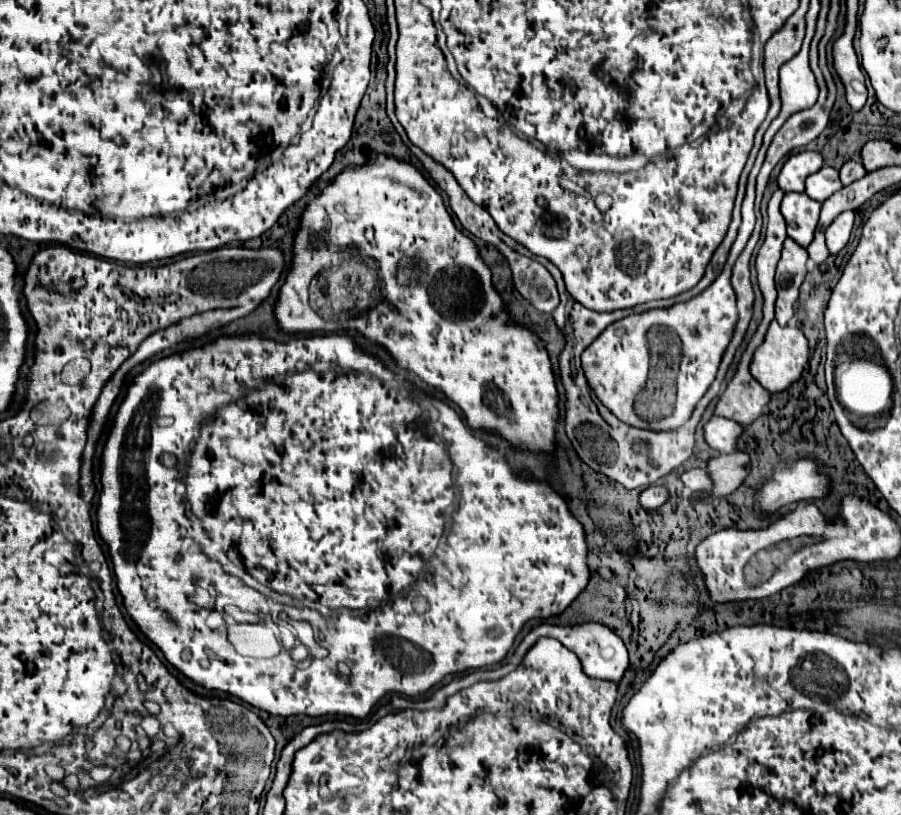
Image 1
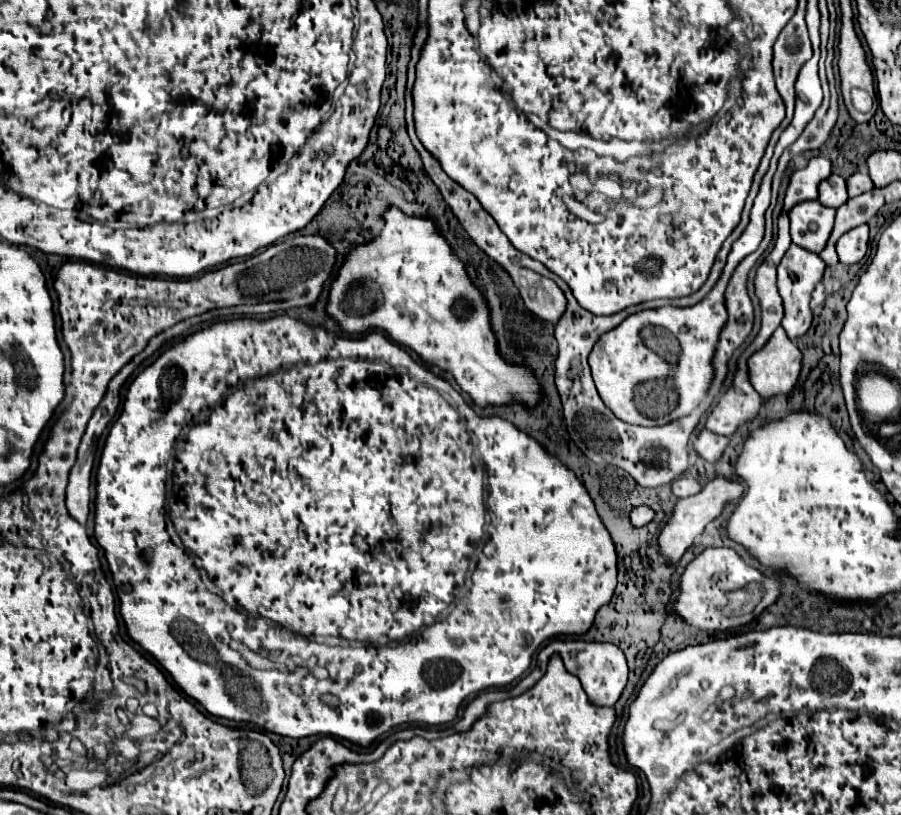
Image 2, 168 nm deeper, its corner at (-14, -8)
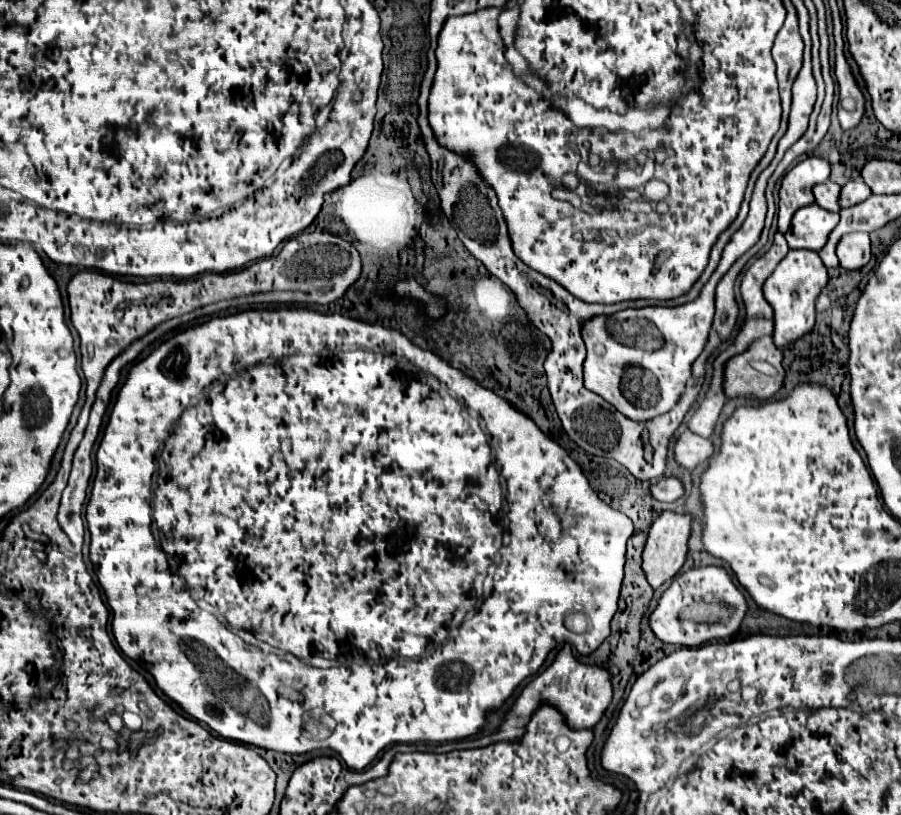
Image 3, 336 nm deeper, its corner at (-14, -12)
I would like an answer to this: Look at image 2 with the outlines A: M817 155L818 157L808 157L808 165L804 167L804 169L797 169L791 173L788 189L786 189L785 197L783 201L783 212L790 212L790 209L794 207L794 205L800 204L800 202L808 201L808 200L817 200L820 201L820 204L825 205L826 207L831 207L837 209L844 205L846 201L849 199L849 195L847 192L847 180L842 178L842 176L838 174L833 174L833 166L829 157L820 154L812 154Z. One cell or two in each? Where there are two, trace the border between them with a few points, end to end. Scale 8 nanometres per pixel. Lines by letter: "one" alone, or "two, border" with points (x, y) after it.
A: two, border (832, 174), (827, 176), (817, 186), (817, 200)

